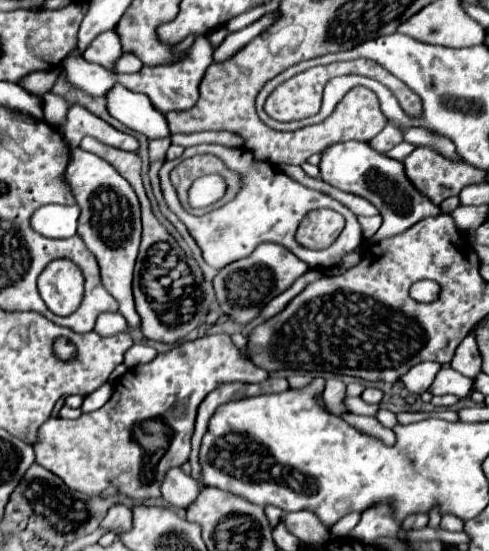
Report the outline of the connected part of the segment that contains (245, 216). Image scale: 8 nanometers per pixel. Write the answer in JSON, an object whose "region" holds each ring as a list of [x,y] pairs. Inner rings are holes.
{"region":[[[196,145],[196,147],[188,147],[178,159],[164,163],[164,167],[160,169],[160,183],[162,183],[162,191],[164,191],[168,207],[180,217],[180,221],[188,227],[192,237],[198,241],[206,263],[212,265],[212,267],[218,267],[218,269],[226,267],[228,263],[232,263],[236,259],[248,257],[264,241],[272,241],[272,243],[284,245],[298,259],[310,263],[312,269],[332,269],[332,267],[340,265],[340,259],[344,255],[348,255],[354,249],[358,249],[362,245],[362,241],[364,241],[364,235],[360,231],[360,223],[358,223],[356,215],[350,209],[346,209],[340,201],[336,201],[336,199],[332,199],[332,197],[328,197],[328,195],[324,195],[320,191],[312,191],[312,189],[300,185],[298,181],[294,181],[286,173],[282,173],[278,167],[254,161],[252,153],[248,149],[244,149],[244,147],[238,147],[238,149],[230,149],[230,147],[224,147],[224,145]],[[196,153],[212,153],[212,155],[220,157],[230,169],[242,173],[244,185],[242,185],[240,193],[236,195],[236,199],[226,203],[224,207],[220,207],[216,211],[210,211],[210,213],[206,213],[202,217],[182,217],[182,205],[180,205],[180,199],[176,195],[176,189],[170,183],[170,171],[180,161],[184,161],[188,157],[194,157]],[[318,207],[328,207],[328,209],[334,209],[334,211],[342,213],[344,219],[346,219],[346,227],[344,227],[344,231],[340,233],[340,237],[336,239],[334,245],[330,245],[328,249],[322,249],[322,251],[312,251],[312,249],[302,247],[294,239],[294,233],[298,229],[298,223],[306,217],[306,213],[310,209],[318,209]]]}

